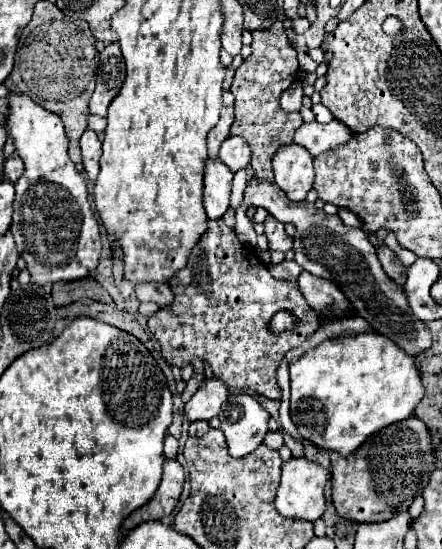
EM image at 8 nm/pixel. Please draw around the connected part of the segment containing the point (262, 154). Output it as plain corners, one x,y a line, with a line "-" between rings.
282,16
268,30
252,32
252,54
236,70
232,82
232,94
236,98
236,120
230,128
230,134
244,136
252,148
252,168
254,176
260,180
274,182
272,158
278,148
292,144
294,132
304,122
300,112
284,112
280,106
282,92
296,80
298,58
294,46
288,42
288,36
282,26

